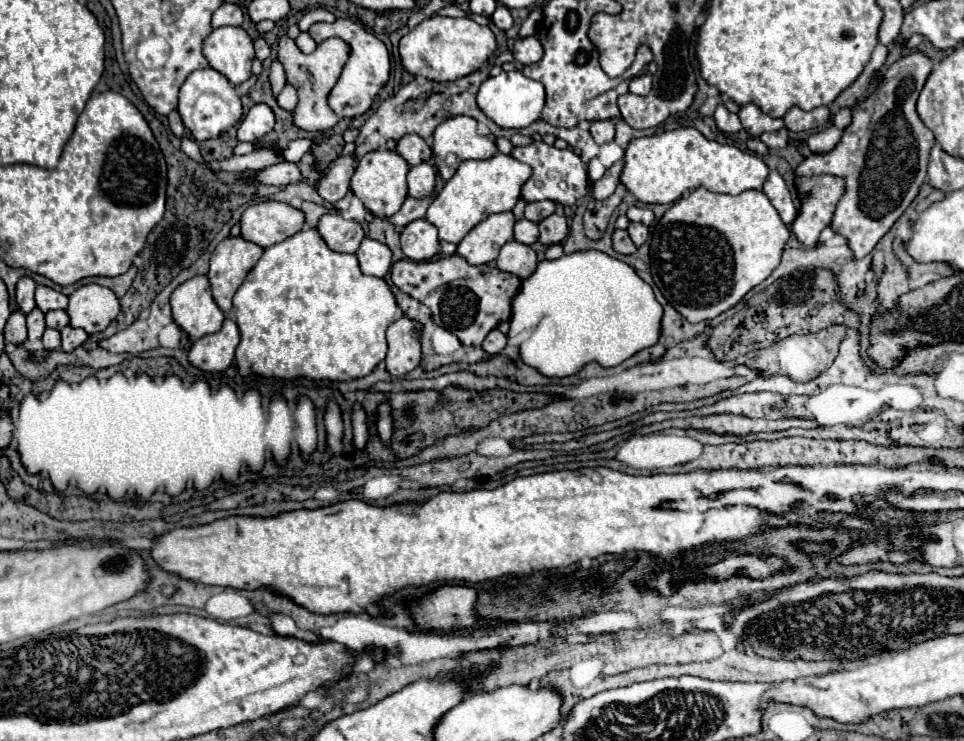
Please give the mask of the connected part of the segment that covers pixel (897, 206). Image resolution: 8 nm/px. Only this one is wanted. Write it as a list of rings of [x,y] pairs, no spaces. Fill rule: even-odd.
[[[914,50],[896,60],[884,74],[884,84],[878,88],[870,126],[866,126],[866,120],[858,120],[856,116],[852,116],[852,124],[844,130],[842,140],[834,150],[826,154],[810,154],[796,168],[796,176],[834,174],[846,178],[846,194],[838,202],[830,226],[836,234],[848,238],[854,258],[864,258],[872,252],[878,240],[912,204],[926,180],[926,164],[930,148],[934,146],[934,134],[920,120],[916,112],[916,100],[930,72],[932,60],[924,52]],[[882,92],[892,92],[892,104],[896,108],[876,108],[882,100]],[[874,114],[880,118],[874,120]]]

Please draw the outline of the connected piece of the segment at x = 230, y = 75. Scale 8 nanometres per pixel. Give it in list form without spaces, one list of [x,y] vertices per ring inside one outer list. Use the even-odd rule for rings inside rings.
[[[240,26],[216,28],[204,40],[204,56],[210,68],[224,74],[232,84],[242,84],[252,76],[252,60],[256,58],[252,38]]]

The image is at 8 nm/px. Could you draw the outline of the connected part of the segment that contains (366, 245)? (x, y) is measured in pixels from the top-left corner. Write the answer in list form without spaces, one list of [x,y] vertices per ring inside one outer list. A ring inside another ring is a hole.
[[[364,238],[360,248],[356,250],[356,256],[364,274],[384,278],[392,268],[392,250],[378,240]]]

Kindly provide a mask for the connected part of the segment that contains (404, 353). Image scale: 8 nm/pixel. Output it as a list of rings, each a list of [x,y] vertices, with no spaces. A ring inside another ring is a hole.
[[[402,316],[394,324],[388,326],[386,368],[392,376],[402,376],[418,366],[422,356],[420,330],[422,330],[422,324],[408,316]]]

